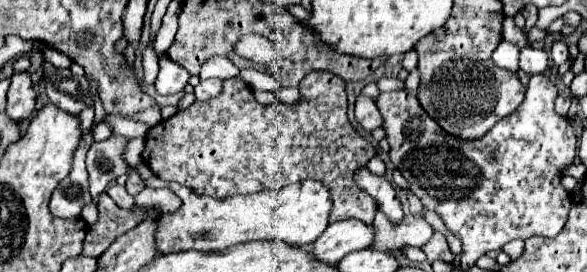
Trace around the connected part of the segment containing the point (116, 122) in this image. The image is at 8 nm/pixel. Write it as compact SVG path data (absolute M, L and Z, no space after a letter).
M107 114L105 116L105 122L111 126L111 132L117 134L117 136L123 136L123 138L135 138L135 136L145 136L149 126L143 126L141 122L135 122L131 118L125 118L125 116L113 116L113 114Z

